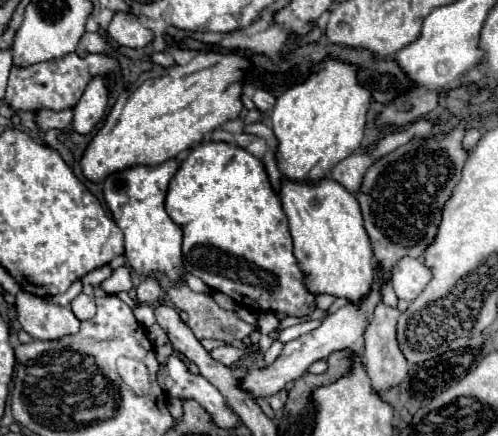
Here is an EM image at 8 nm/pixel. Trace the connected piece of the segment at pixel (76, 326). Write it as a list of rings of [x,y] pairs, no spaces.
[[[28,292],[16,294],[16,310],[22,330],[34,340],[58,340],[80,330],[80,320],[70,308],[48,304]]]

